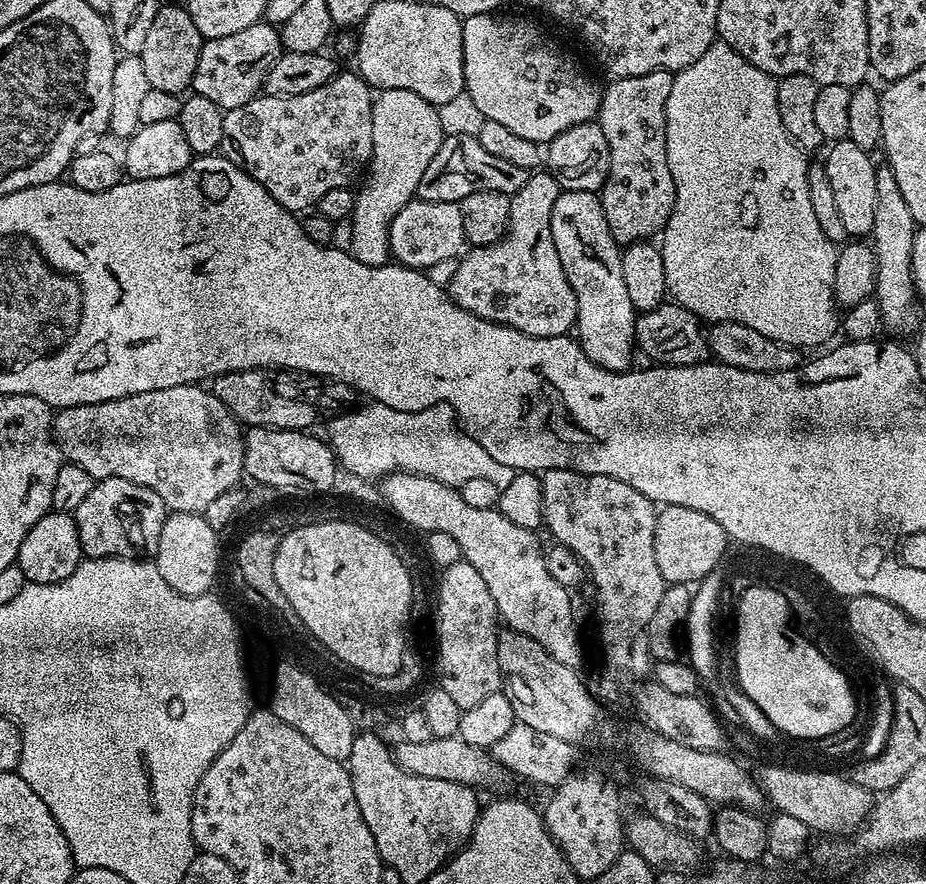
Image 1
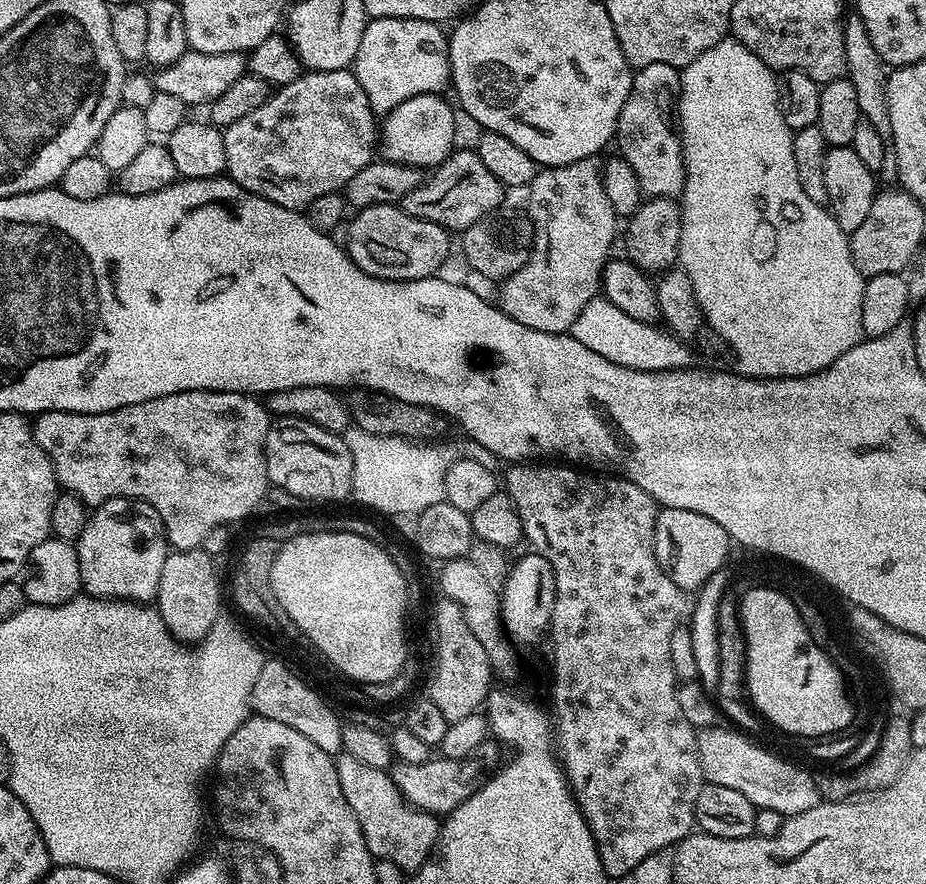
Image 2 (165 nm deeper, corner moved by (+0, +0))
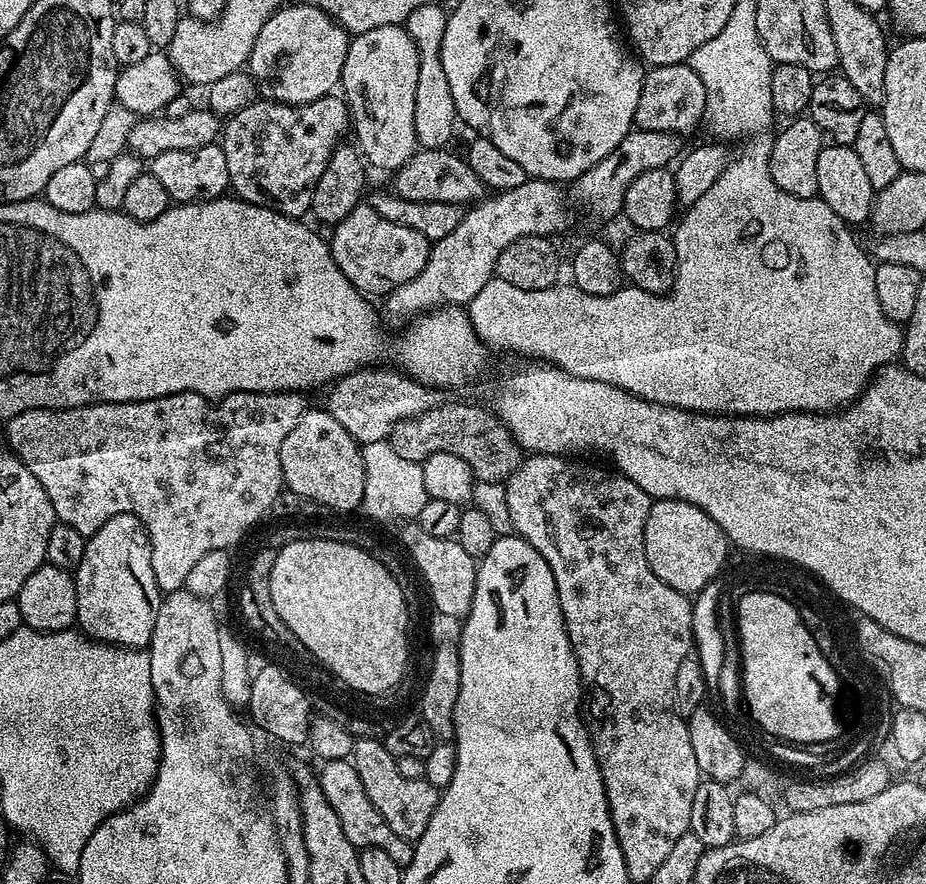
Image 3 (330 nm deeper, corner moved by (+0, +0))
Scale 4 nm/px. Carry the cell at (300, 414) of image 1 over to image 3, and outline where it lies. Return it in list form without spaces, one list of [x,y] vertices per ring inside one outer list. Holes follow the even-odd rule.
[[[369,366],[360,368],[341,376],[331,385],[332,393],[328,396],[326,411],[356,439],[357,444],[363,446],[370,442],[388,440],[392,434],[392,427],[400,420],[422,414],[426,410],[435,408],[438,403],[437,393],[428,385],[415,380],[413,376],[406,376],[395,367]]]

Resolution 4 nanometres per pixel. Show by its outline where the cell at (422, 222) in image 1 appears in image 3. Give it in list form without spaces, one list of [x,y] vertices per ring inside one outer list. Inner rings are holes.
[[[361,202],[340,224],[331,229],[330,247],[334,262],[350,278],[350,282],[365,294],[393,292],[398,286],[418,278],[426,258],[430,241],[418,230],[410,226],[398,226],[398,222],[389,222],[372,209],[371,203]]]

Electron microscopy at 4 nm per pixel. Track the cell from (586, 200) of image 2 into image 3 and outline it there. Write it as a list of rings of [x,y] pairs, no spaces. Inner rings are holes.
[[[633,130],[602,158],[586,174],[582,174],[574,182],[576,196],[584,203],[584,208],[588,212],[593,212],[596,216],[601,216],[604,220],[612,220],[615,216],[621,215],[626,198],[626,190],[638,174],[646,174],[646,170],[651,168],[668,168],[681,155],[681,137],[675,132],[646,132],[643,130]]]

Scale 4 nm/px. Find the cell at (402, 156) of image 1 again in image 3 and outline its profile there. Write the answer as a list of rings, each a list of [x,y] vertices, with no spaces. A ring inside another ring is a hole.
[[[429,2],[414,10],[414,14],[410,14],[410,18],[406,18],[402,25],[420,54],[418,86],[414,89],[414,132],[420,148],[448,148],[458,125],[454,94],[450,94],[450,82],[446,79],[446,70],[442,70],[440,57],[447,21],[448,12],[440,9],[436,2]]]

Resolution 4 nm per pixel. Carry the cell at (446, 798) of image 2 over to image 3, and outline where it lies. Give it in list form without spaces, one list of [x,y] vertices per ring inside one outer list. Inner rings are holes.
[[[357,739],[352,746],[350,757],[354,770],[358,770],[358,778],[362,778],[362,786],[374,802],[374,808],[382,818],[386,818],[386,826],[394,830],[402,838],[415,842],[422,838],[426,826],[430,826],[430,818],[440,801],[441,789],[435,788],[428,780],[405,778],[398,771],[398,759],[386,750],[383,739]]]

